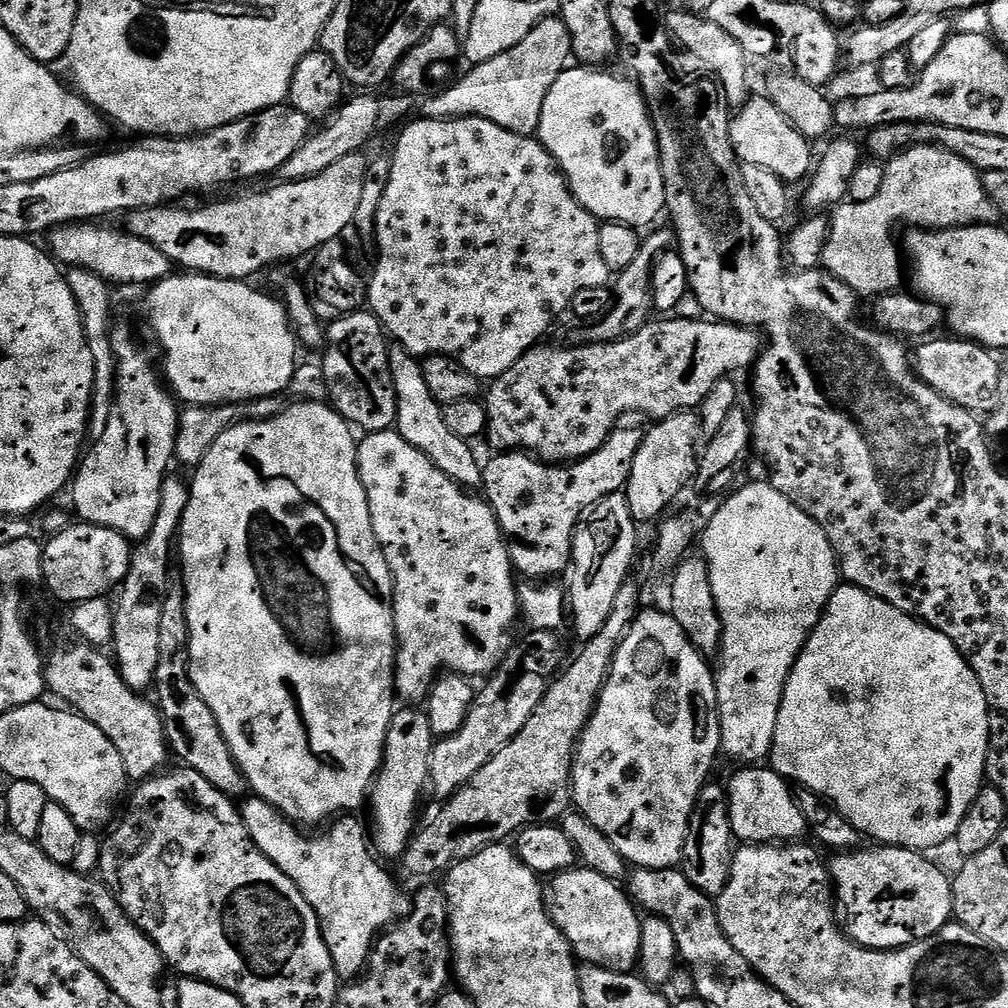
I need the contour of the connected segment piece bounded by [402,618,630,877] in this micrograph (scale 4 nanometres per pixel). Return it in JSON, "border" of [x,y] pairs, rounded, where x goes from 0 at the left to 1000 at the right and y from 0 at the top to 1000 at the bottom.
{"border":[[[614,613],[604,615],[603,620],[591,630],[590,635],[576,642],[579,644],[572,649],[571,656],[564,661],[563,667],[557,666],[543,680],[534,704],[526,708],[526,716],[522,716],[522,720],[518,720],[514,729],[505,738],[498,740],[498,744],[494,744],[494,748],[490,748],[490,752],[482,756],[482,760],[478,760],[478,764],[474,764],[474,768],[470,768],[466,776],[462,776],[453,786],[445,790],[438,801],[441,802],[422,819],[421,823],[419,821],[410,830],[399,850],[399,858],[401,857],[402,863],[407,868],[436,870],[451,857],[462,855],[462,851],[470,851],[470,847],[486,839],[501,836],[507,825],[508,829],[521,821],[547,818],[563,807],[569,798],[567,761],[571,753],[571,741],[583,721],[583,715],[591,705],[591,699],[595,696],[595,686],[599,684],[599,679],[607,668],[607,655],[610,654],[611,647],[614,646],[624,623],[623,615]]]}

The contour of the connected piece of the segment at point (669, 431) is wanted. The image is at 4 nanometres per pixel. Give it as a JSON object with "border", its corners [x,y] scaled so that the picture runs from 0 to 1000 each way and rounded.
{"border":[[[687,407],[672,409],[670,413],[648,420],[646,424],[647,426],[644,429],[640,428],[638,430],[633,442],[633,450],[629,450],[629,462],[625,466],[625,474],[621,481],[621,491],[623,493],[623,501],[627,507],[627,513],[636,521],[643,520],[646,516],[652,515],[651,517],[654,517],[664,507],[662,504],[674,494],[675,487],[679,484],[679,479],[686,472],[688,472],[691,467],[692,444],[690,448],[690,439],[696,437],[694,415]]]}

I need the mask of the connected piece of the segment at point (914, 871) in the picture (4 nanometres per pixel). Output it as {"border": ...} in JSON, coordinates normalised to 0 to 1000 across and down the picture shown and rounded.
{"border":[[[860,839],[852,843],[837,843],[823,853],[823,868],[827,878],[827,893],[831,898],[832,904],[836,906],[835,913],[839,918],[839,928],[842,933],[849,934],[854,940],[868,940],[870,942],[888,942],[897,940],[901,937],[909,937],[912,933],[918,933],[920,929],[925,929],[931,923],[935,923],[945,912],[944,904],[944,873],[939,869],[931,858],[925,853],[920,853],[918,846],[913,843],[903,841],[886,841],[884,839]]]}

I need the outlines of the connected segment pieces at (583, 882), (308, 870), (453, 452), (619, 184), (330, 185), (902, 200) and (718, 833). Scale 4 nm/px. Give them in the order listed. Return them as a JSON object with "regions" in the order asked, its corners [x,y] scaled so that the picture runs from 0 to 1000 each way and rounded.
{"regions":[[[[578,859],[555,866],[547,875],[548,913],[565,934],[572,949],[579,956],[592,956],[610,964],[627,964],[635,955],[639,918],[636,906],[624,886],[620,882],[618,885],[612,874]]],[[[257,792],[249,793],[243,793],[241,795],[243,798],[240,798],[240,809],[248,831],[254,836],[258,846],[268,851],[268,855],[272,855],[272,859],[276,859],[276,863],[280,863],[280,867],[284,867],[284,871],[288,871],[288,875],[296,879],[300,891],[308,895],[317,916],[317,925],[327,942],[327,950],[331,954],[334,969],[341,974],[354,971],[365,955],[365,947],[369,944],[370,937],[378,926],[398,912],[403,901],[403,893],[401,897],[400,891],[397,890],[396,879],[389,874],[388,867],[380,861],[382,858],[374,852],[367,840],[362,818],[360,821],[353,814],[352,809],[345,808],[325,819],[330,821],[322,820],[320,822],[322,825],[318,829],[301,829],[298,826],[301,824],[289,816],[286,811],[280,809],[268,796]]],[[[396,343],[386,344],[385,358],[393,388],[392,428],[403,435],[403,438],[407,438],[411,446],[423,450],[423,454],[427,454],[427,458],[431,458],[431,462],[435,462],[435,466],[438,466],[438,470],[446,473],[451,480],[461,486],[475,485],[480,478],[477,457],[472,457],[472,452],[468,449],[469,441],[451,433],[446,423],[442,423],[439,404],[423,383],[418,358]]],[[[563,65],[557,72],[549,87],[542,93],[541,104],[538,105],[537,123],[534,130],[534,138],[539,143],[542,150],[552,159],[556,165],[556,170],[563,179],[563,186],[566,187],[571,199],[583,209],[586,214],[590,214],[595,220],[610,220],[612,222],[625,222],[636,224],[643,222],[646,218],[651,218],[660,209],[659,201],[659,178],[657,177],[657,165],[655,164],[655,143],[651,140],[651,126],[647,123],[647,114],[643,112],[643,102],[639,99],[639,92],[636,91],[634,82],[630,78],[622,79],[619,75],[606,75],[599,71],[595,65]]],[[[360,150],[339,157],[339,161],[331,161],[319,173],[303,179],[287,179],[274,181],[271,187],[263,190],[250,190],[247,194],[238,194],[235,198],[218,198],[215,202],[206,202],[203,206],[194,206],[189,210],[183,204],[160,204],[158,206],[136,206],[126,211],[126,229],[132,234],[149,240],[172,263],[181,265],[190,272],[214,274],[218,278],[245,279],[246,274],[266,266],[269,262],[278,262],[281,258],[294,258],[297,254],[313,251],[321,241],[336,238],[340,230],[350,225],[349,217],[355,200],[358,199],[360,175],[366,164],[361,159]]],[[[911,143],[889,152],[877,163],[875,188],[871,188],[866,198],[837,200],[828,210],[817,245],[816,265],[843,284],[846,290],[864,296],[890,289],[889,270],[881,266],[885,262],[885,229],[889,222],[905,222],[901,224],[913,228],[932,228],[978,222],[990,214],[970,168],[950,153],[927,143]]],[[[703,776],[694,785],[694,797],[687,807],[687,820],[683,823],[683,834],[679,840],[677,863],[681,871],[701,889],[712,891],[718,886],[722,872],[726,870],[728,830],[722,807],[722,787],[719,779]]]]}

